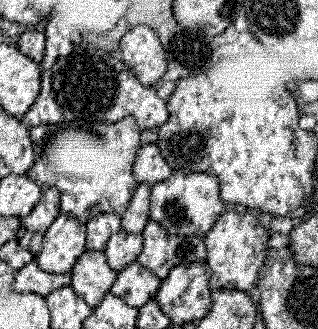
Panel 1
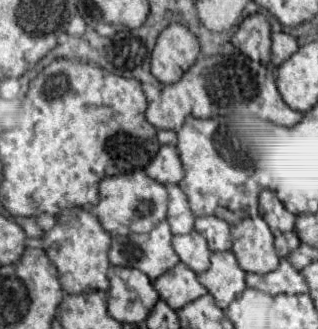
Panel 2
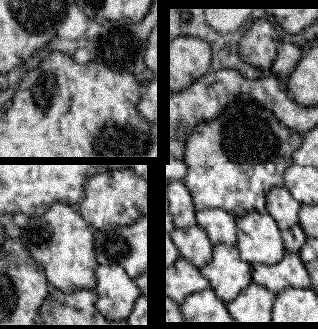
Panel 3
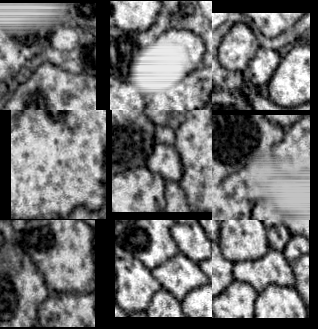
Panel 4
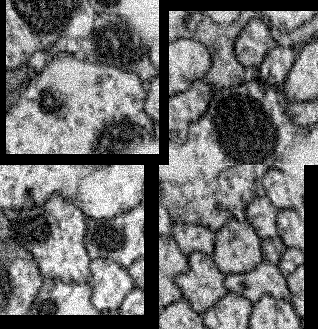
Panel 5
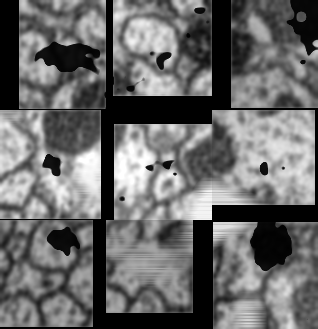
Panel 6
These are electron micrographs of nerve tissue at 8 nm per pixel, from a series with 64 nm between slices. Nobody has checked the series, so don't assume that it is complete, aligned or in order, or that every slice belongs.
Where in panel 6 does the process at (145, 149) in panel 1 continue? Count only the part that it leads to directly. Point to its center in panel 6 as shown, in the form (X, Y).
(168, 182)

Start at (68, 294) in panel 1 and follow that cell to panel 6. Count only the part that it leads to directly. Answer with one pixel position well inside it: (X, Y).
(62, 317)

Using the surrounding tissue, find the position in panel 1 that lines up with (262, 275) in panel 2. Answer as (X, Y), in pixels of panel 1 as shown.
(55, 275)

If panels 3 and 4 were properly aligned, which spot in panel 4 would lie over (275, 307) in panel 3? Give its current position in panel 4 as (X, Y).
(260, 304)

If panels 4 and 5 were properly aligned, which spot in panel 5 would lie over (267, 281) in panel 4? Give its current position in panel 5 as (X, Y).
(261, 292)

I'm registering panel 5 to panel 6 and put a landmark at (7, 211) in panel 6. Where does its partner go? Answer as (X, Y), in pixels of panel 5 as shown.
(290, 212)

